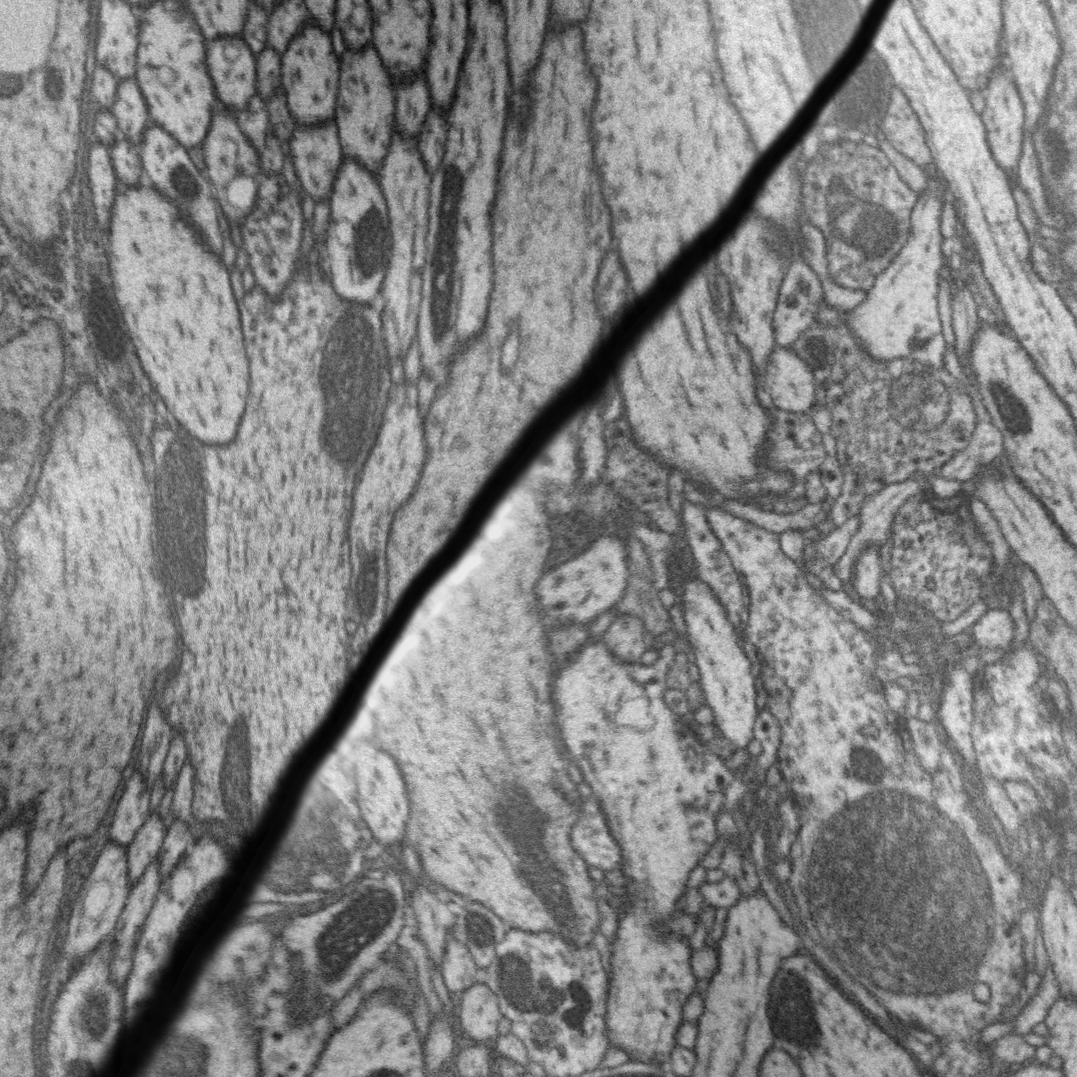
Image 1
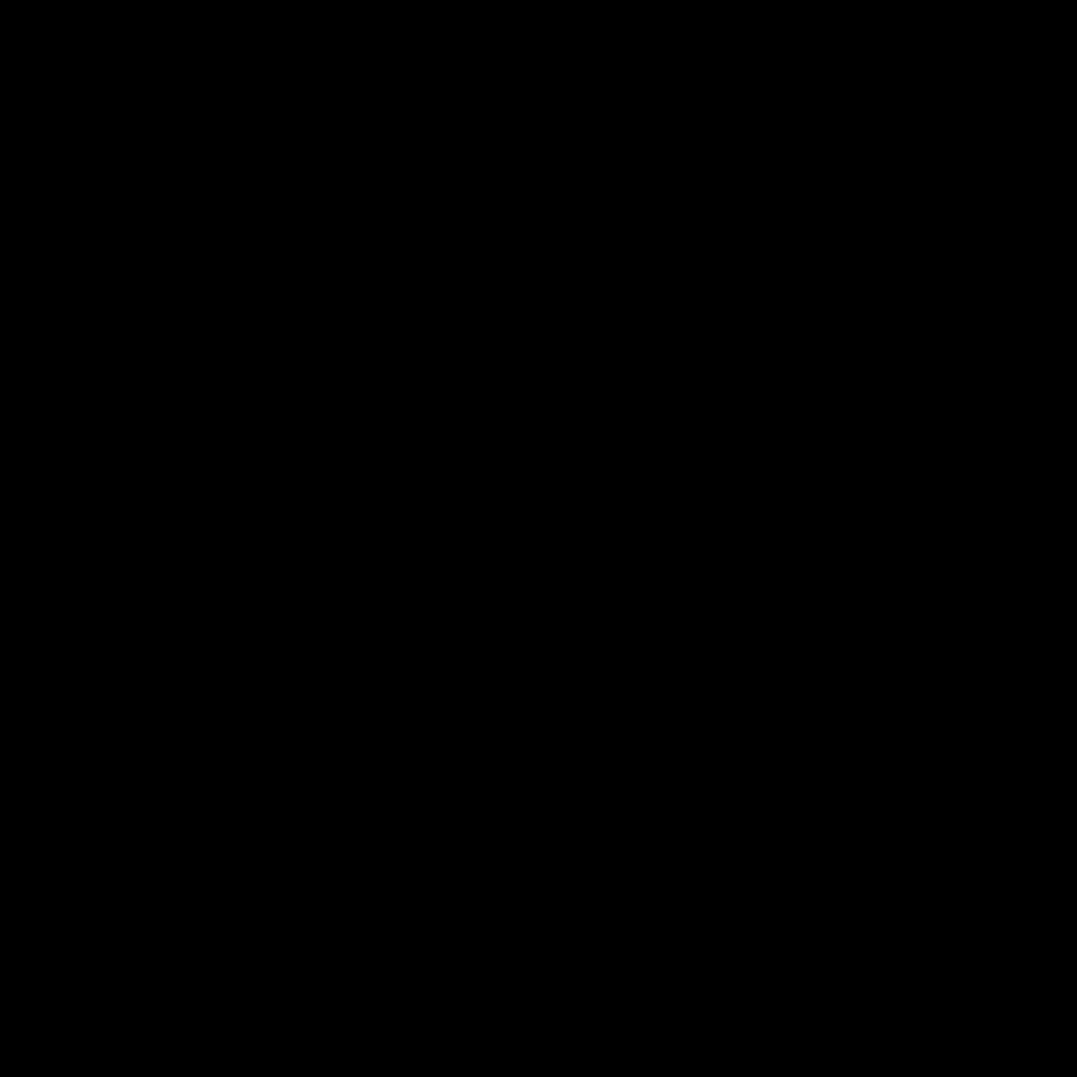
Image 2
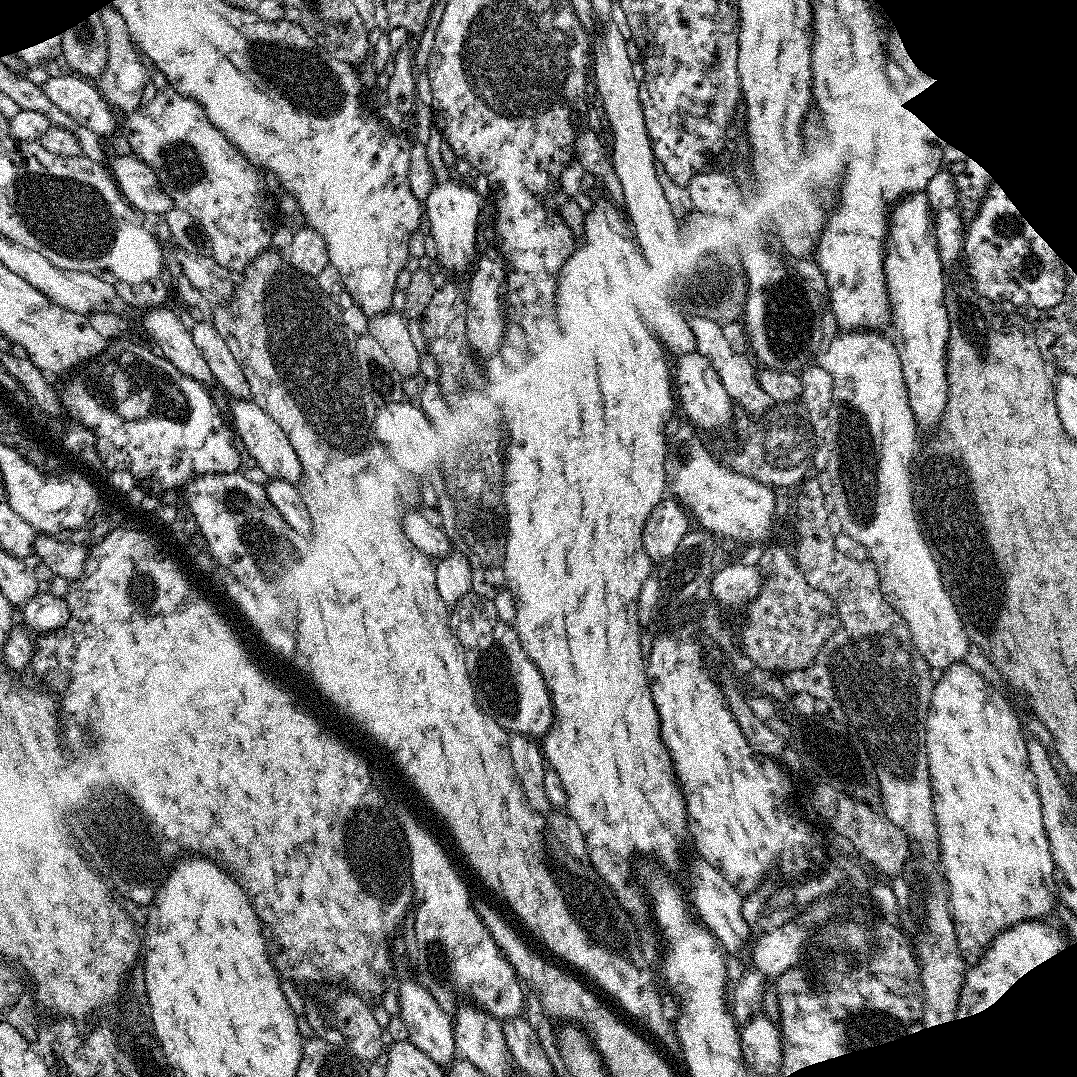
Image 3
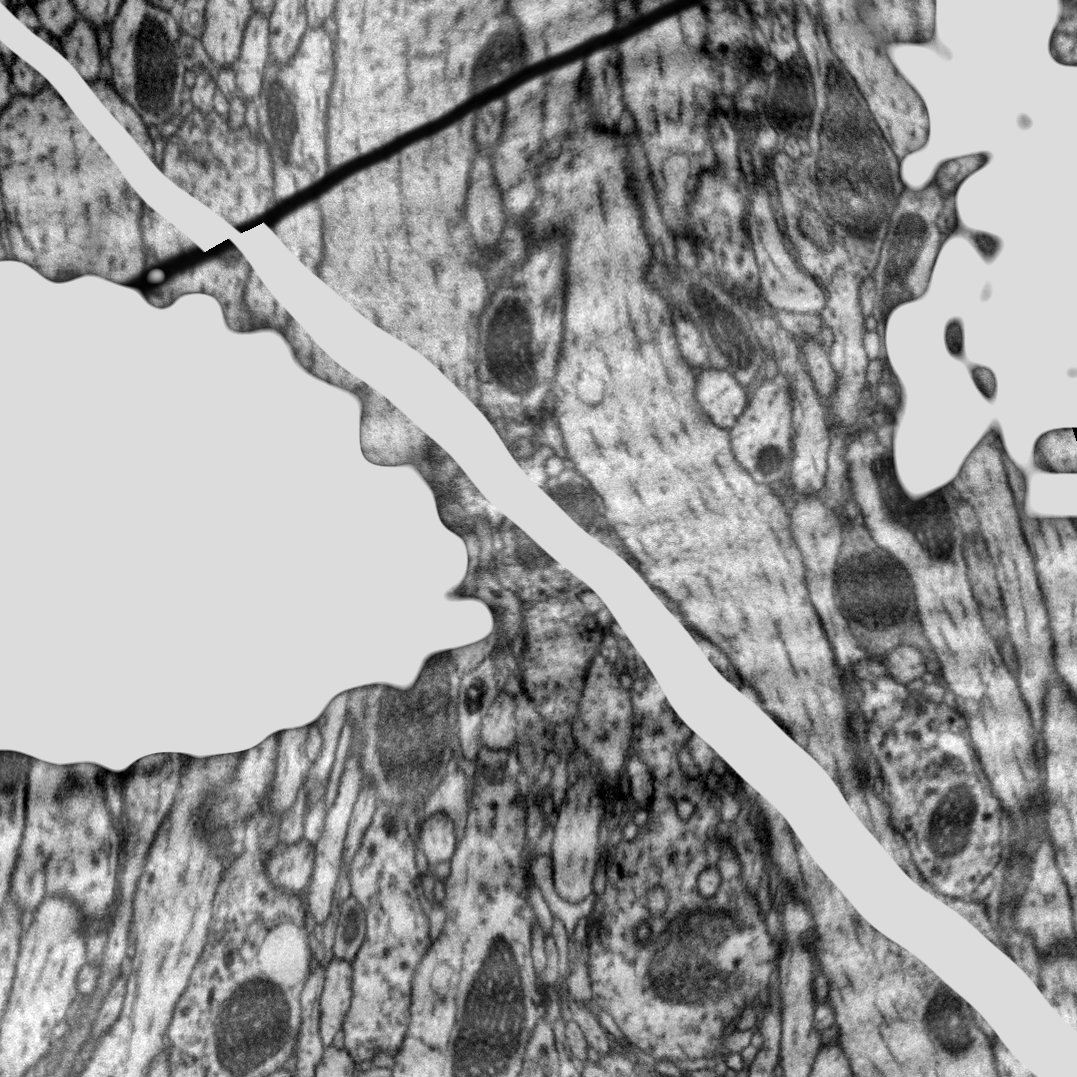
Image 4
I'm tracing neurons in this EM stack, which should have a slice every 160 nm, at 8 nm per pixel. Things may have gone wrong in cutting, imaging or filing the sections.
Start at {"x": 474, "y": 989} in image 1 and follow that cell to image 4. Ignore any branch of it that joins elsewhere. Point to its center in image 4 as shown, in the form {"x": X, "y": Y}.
{"x": 337, "y": 992}

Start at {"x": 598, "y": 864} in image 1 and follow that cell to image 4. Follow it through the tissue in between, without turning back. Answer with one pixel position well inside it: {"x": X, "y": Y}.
{"x": 439, "y": 838}

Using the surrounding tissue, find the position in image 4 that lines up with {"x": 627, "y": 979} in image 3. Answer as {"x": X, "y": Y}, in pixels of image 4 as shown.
{"x": 489, "y": 26}

